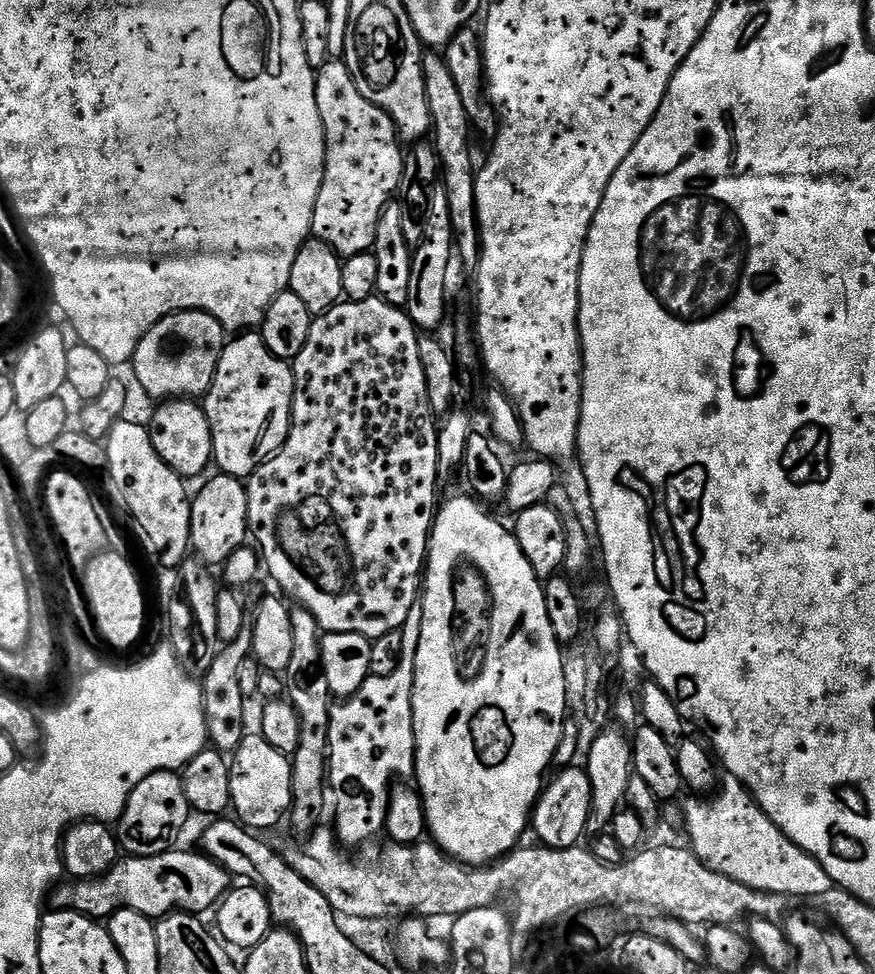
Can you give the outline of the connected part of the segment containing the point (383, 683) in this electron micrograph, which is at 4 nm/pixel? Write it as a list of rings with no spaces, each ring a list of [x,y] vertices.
[[[410,610],[402,629],[402,662],[394,674],[386,678],[369,675],[366,682],[352,696],[333,703],[330,714],[330,738],[328,739],[328,778],[330,796],[336,799],[336,824],[334,831],[341,845],[349,849],[359,849],[367,845],[376,835],[385,831],[388,794],[393,784],[401,778],[408,778],[416,771],[416,735],[414,734],[414,714],[412,695],[414,694],[414,674],[416,673],[416,651],[422,630],[422,610]]]

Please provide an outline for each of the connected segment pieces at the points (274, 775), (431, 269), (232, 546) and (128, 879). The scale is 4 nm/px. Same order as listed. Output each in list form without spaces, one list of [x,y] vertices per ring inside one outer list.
[[[259,734],[245,735],[236,752],[230,756],[231,811],[235,819],[249,830],[272,828],[292,810],[292,761],[282,755]]]
[[[436,183],[430,198],[430,218],[426,222],[426,234],[420,244],[415,245],[410,266],[410,298],[406,305],[406,311],[412,323],[424,334],[432,334],[436,327],[444,320],[448,312],[448,267],[454,264],[454,233],[450,222],[450,206],[446,198],[446,190],[443,183]]]
[[[216,474],[213,480],[205,479],[200,493],[191,497],[190,534],[191,551],[209,566],[223,566],[238,549],[249,543],[248,489],[239,476]]]
[[[169,850],[157,856],[128,856],[117,859],[104,875],[77,879],[72,883],[76,884],[76,888],[72,884],[61,883],[51,893],[51,907],[81,912],[97,922],[107,921],[109,916],[123,908],[138,910],[138,914],[150,917],[153,922],[162,916],[169,916],[171,912],[204,914],[207,908],[215,909],[230,891],[230,874],[221,864],[199,851],[176,851]]]

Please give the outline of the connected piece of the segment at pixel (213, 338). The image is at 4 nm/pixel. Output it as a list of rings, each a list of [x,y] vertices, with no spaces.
[[[175,312],[154,326],[138,342],[130,369],[140,388],[156,402],[173,398],[200,398],[212,389],[218,358],[226,343],[224,327],[208,312]]]

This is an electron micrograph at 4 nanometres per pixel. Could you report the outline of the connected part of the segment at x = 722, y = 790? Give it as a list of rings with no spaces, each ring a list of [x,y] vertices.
[[[725,775],[711,798],[692,799],[696,800],[683,805],[682,828],[692,853],[710,870],[734,878],[734,882],[742,882],[742,886],[785,898],[818,898],[834,886],[830,874],[822,870],[820,863],[806,854],[806,850],[794,846],[794,842],[790,842],[790,838],[770,822],[762,806],[758,806],[738,778]]]

